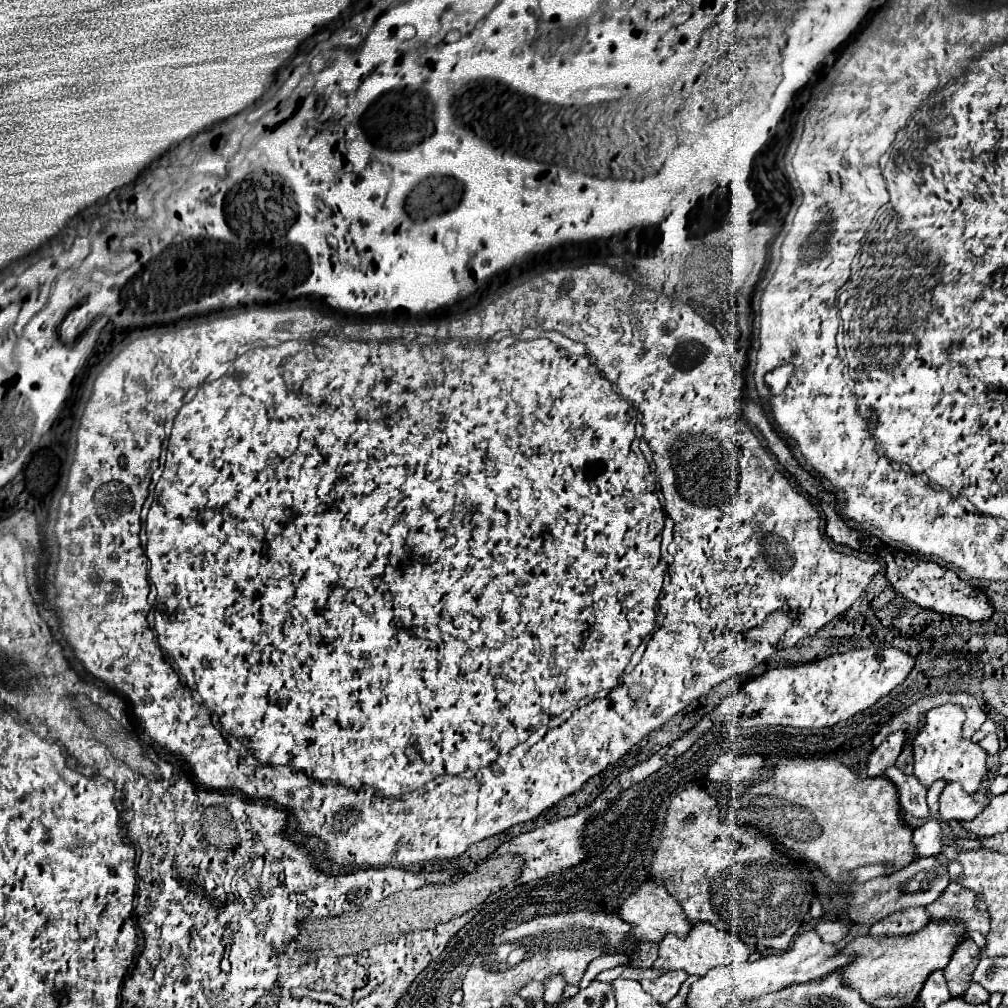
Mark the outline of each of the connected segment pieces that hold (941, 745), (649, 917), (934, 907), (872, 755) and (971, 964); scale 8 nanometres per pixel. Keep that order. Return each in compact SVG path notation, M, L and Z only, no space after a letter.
M941 704L927 712L927 724L913 740L915 756L915 778L929 788L935 780L945 778L947 782L959 782L965 792L977 792L981 778L989 772L985 766L987 752L973 740L963 738L965 710L959 704Z
M655 882L643 884L629 898L625 898L621 902L621 906L617 908L617 916L623 918L627 924L631 924L631 934L635 938L641 938L643 942L661 942L663 934L667 934L667 932L685 936L687 930L691 928L691 924L689 924L687 916L683 914L681 906L677 904L677 900L663 886L659 886Z
M949 882L941 896L935 902L927 904L925 910L931 920L965 926L967 932L979 930L983 936L987 936L989 914L983 914L975 908L975 892L961 886L959 882Z
M893 732L889 734L877 748L873 748L867 756L867 776L885 776L883 770L891 764L895 764L897 756L901 754L901 740L905 732Z
M965 936L961 942L957 942L955 952L949 960L949 964L945 966L945 980L949 986L951 996L961 996L969 982L971 982L971 974L975 970L975 966L979 962L975 962L975 954L977 954L977 944Z

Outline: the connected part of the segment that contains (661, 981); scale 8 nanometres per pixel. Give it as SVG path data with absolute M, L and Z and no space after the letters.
M675 970L675 972L667 972L655 980L643 980L643 990L647 994L651 994L657 1002L667 1004L677 992L679 986L687 980L687 972L685 970Z

